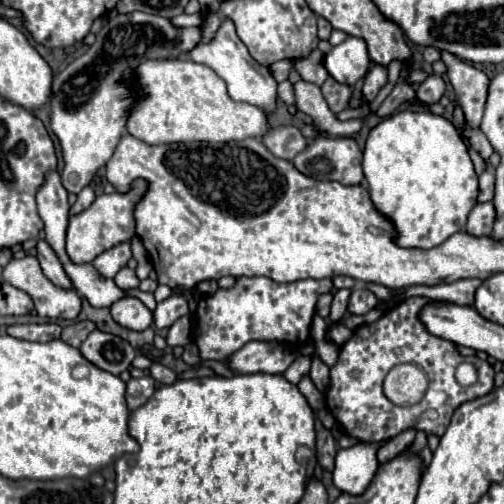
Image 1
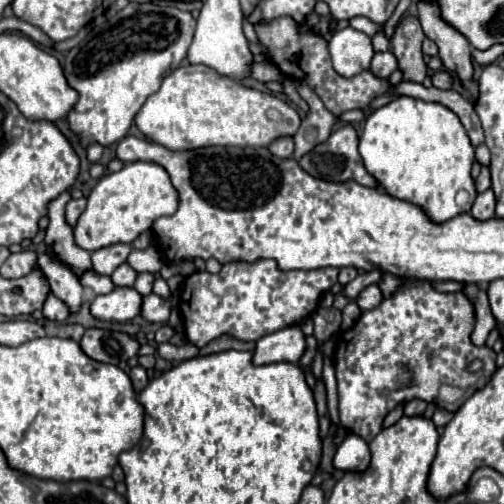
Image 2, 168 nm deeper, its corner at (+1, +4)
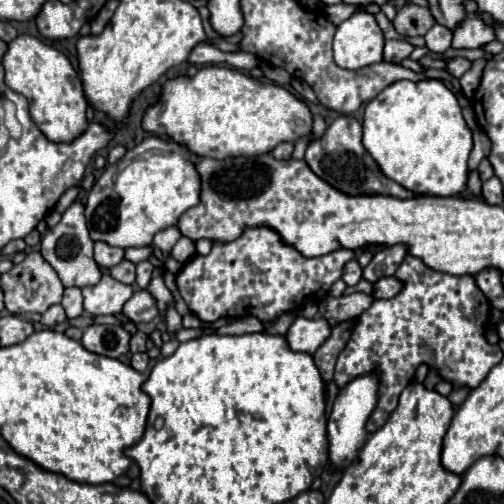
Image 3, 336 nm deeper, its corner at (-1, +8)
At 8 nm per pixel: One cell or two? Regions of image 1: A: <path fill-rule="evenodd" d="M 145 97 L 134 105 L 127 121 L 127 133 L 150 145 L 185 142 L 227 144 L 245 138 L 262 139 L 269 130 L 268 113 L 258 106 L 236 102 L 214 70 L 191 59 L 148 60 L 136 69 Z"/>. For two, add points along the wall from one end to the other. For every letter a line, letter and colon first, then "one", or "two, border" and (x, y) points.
A: one

